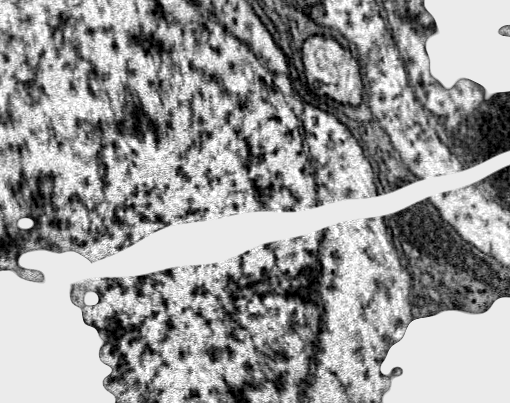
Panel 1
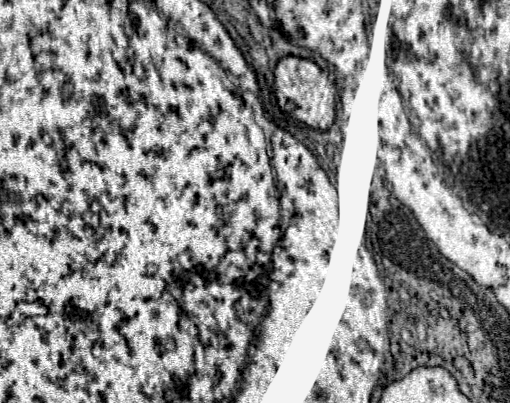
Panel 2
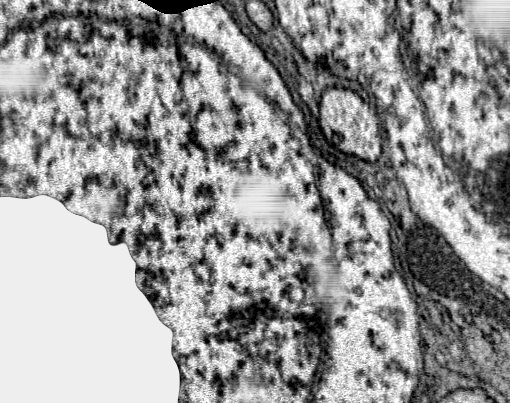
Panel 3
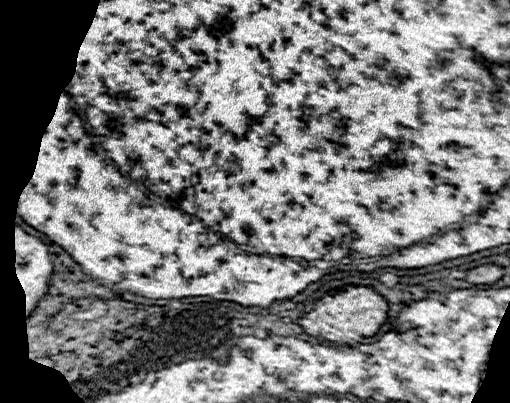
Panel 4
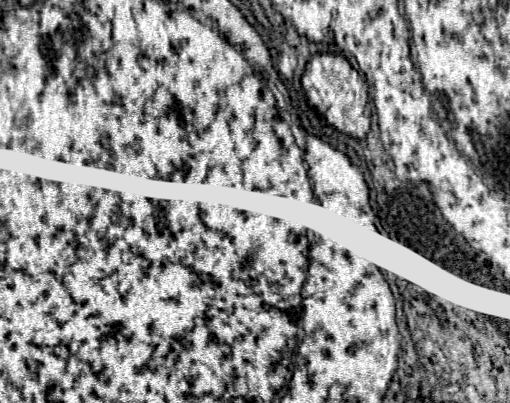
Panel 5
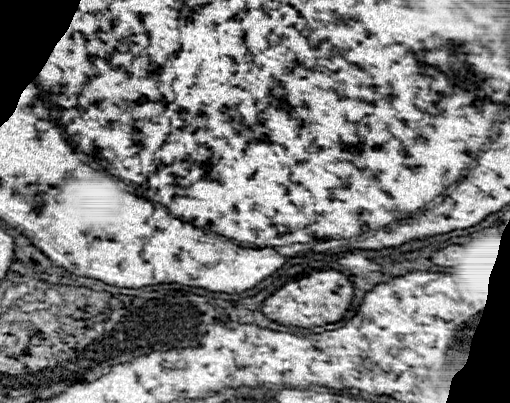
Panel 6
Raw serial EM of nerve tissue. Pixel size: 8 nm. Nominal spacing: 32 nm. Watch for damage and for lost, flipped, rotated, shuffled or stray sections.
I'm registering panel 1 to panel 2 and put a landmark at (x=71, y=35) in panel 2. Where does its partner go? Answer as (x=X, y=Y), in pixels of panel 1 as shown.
(x=93, y=24)

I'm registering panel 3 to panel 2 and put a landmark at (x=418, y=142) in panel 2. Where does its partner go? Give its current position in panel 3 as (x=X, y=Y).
(x=439, y=160)

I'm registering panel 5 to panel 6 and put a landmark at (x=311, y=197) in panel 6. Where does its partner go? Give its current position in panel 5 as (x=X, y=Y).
(x=240, y=137)

